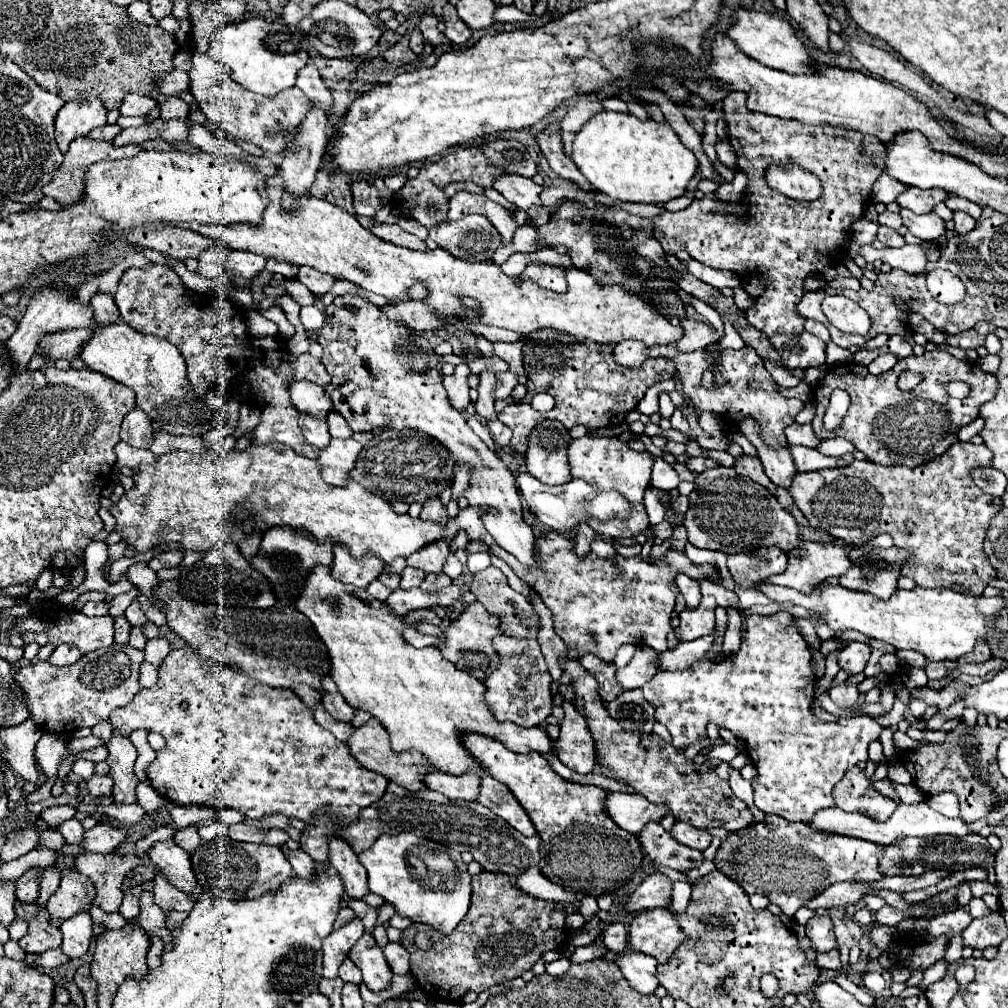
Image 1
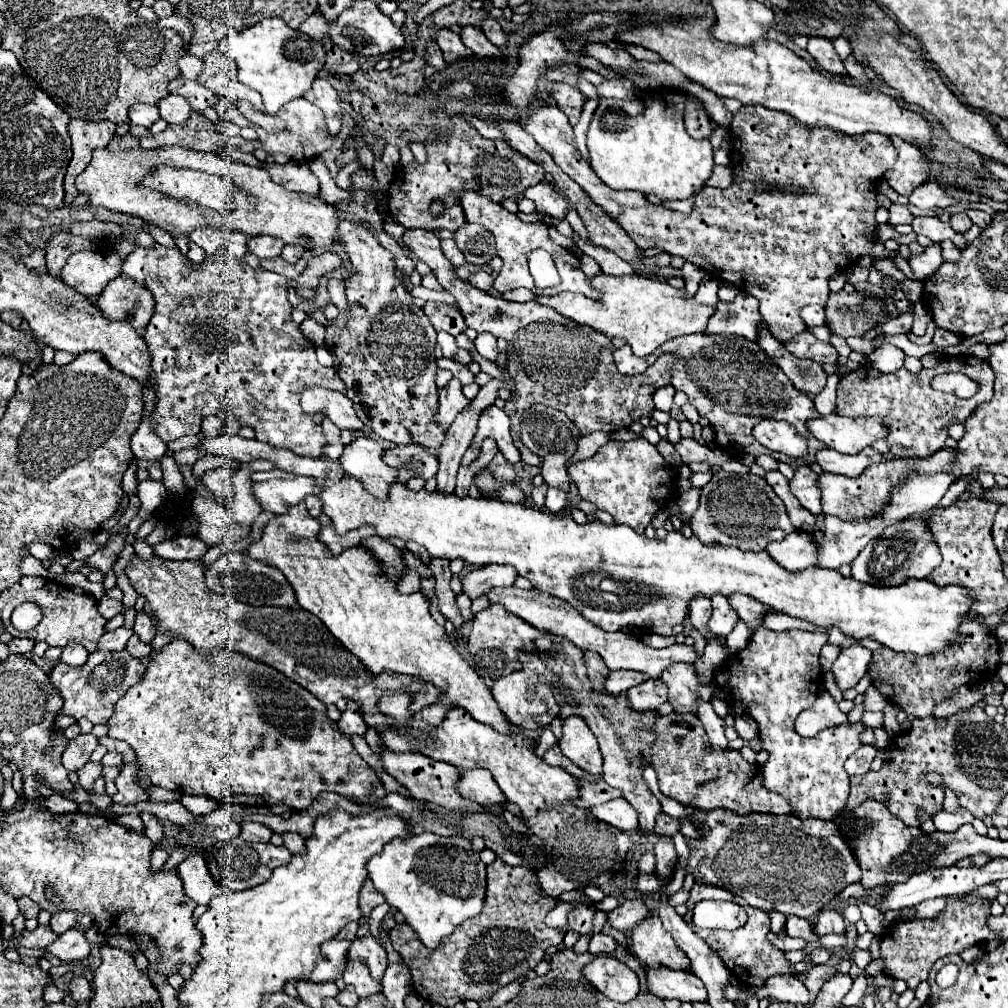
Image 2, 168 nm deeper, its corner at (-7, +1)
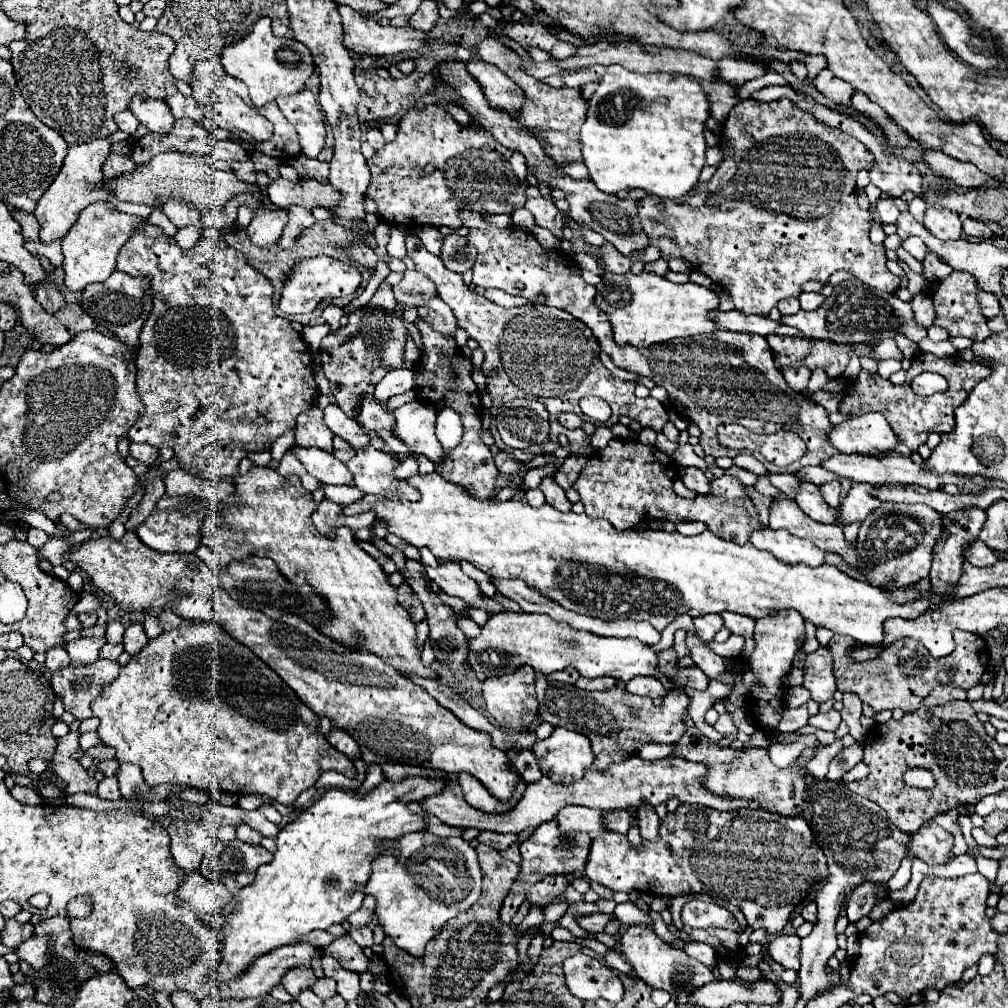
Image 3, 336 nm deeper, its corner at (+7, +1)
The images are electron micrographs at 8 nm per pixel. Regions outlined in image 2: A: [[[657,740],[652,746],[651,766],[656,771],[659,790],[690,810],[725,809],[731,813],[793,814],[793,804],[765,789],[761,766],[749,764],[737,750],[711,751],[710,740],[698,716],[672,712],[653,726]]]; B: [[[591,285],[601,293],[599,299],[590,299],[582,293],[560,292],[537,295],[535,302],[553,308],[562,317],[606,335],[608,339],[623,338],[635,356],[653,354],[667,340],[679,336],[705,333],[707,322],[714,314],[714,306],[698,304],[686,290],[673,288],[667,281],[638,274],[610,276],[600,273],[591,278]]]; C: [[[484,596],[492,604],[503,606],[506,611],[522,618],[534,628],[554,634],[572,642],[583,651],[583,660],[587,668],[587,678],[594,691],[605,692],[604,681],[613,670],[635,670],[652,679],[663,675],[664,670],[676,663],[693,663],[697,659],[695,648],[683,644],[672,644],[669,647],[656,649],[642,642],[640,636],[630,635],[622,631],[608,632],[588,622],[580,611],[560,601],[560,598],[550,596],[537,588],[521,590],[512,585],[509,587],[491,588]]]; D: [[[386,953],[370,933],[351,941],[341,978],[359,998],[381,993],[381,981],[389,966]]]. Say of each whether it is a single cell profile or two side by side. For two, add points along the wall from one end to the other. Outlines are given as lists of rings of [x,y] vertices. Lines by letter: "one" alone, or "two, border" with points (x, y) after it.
A: one
B: one
C: two, border (583, 651), (590, 650), (596, 652), (604, 664), (611, 670)
D: two, border (348, 959), (361, 961), (369, 970), (370, 976), (380, 982)

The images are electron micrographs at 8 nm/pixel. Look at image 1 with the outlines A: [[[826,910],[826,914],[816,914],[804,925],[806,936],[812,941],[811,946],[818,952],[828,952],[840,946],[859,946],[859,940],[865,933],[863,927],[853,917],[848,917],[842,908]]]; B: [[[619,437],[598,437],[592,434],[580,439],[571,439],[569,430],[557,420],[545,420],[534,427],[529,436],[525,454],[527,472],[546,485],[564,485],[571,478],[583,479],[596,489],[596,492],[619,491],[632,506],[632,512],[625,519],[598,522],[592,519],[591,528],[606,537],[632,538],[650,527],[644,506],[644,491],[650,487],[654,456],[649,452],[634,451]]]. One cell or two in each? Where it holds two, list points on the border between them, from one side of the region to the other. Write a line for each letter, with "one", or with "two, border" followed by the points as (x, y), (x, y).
A: two, border (826, 913), (832, 923), (835, 940), (839, 946)
B: two, border (572, 439), (566, 449), (571, 477)

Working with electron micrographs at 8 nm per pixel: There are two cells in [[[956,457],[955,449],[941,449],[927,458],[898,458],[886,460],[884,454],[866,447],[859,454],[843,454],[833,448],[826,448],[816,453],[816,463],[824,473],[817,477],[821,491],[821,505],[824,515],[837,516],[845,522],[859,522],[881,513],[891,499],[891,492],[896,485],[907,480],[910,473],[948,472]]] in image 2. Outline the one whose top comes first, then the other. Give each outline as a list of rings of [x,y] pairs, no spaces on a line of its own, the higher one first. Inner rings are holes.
[[[866,447],[855,455],[843,454],[833,448],[826,448],[816,453],[815,459],[824,473],[851,478],[860,476],[870,466],[887,461],[884,454],[880,454],[871,447]]]
[[[941,449],[927,458],[898,458],[898,460],[887,460],[886,462],[870,466],[863,474],[856,478],[842,475],[822,473],[817,477],[817,485],[821,491],[821,505],[824,515],[837,516],[845,522],[859,522],[881,513],[891,499],[891,492],[896,485],[907,480],[910,473],[932,473],[948,472],[956,457],[955,449]]]

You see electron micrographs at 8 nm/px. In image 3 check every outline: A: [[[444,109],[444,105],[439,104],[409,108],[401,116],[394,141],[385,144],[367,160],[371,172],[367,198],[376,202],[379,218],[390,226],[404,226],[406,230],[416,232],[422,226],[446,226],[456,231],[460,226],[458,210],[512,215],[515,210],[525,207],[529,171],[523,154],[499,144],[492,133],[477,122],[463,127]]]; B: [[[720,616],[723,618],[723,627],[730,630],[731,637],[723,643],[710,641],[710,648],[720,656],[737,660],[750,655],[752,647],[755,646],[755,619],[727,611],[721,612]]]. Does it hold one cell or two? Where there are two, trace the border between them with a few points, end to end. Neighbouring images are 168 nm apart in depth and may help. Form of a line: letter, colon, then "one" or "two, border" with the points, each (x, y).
A: one
B: two, border (731, 635), (739, 634), (744, 639), (741, 650), (742, 656)

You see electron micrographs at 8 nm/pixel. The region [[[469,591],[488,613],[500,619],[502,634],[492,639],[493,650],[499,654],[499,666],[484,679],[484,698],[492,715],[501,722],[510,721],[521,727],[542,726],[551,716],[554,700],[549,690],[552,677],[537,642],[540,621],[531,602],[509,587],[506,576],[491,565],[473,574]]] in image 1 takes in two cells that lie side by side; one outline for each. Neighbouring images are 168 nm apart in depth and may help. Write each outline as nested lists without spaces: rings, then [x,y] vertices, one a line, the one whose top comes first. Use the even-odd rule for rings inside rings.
[[[491,565],[479,573],[473,574],[469,584],[469,591],[475,595],[488,613],[500,619],[500,631],[505,636],[513,638],[536,638],[539,632],[540,621],[531,602],[509,587],[506,576],[500,569]]]
[[[500,634],[492,639],[499,654],[499,666],[484,679],[484,698],[492,715],[501,722],[510,721],[521,727],[542,726],[551,716],[554,700],[549,690],[552,677],[537,638],[513,638]]]

